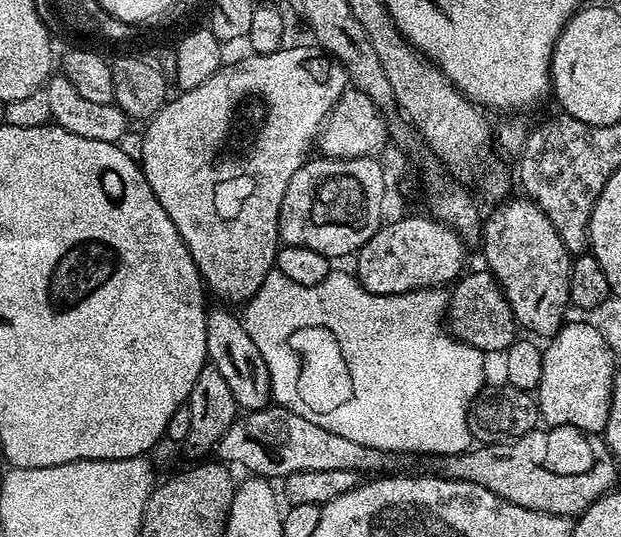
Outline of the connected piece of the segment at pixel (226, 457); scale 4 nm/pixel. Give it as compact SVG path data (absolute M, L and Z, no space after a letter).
M268 407L236 416L218 443L217 457L220 462L240 465L248 469L248 474L266 479L282 479L297 471L353 471L360 475L379 475L390 470L387 468L393 461L392 454L383 449L365 447L353 443L353 439L325 431L325 427L309 423L309 419L286 407Z

